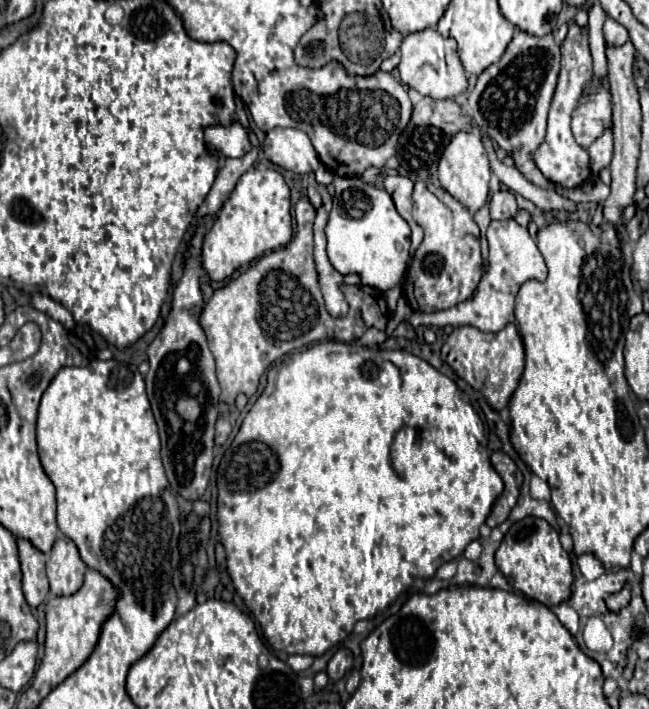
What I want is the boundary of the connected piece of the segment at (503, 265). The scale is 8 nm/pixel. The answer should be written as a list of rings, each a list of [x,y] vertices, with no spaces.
[[[493,220],[485,234],[489,242],[487,252],[487,268],[481,276],[473,300],[463,302],[463,306],[455,306],[443,312],[423,314],[413,312],[409,322],[413,326],[475,326],[483,332],[499,332],[509,322],[515,320],[515,296],[523,282],[527,280],[545,280],[547,266],[543,254],[539,252],[535,238],[529,236],[527,228],[521,228],[515,220]]]

